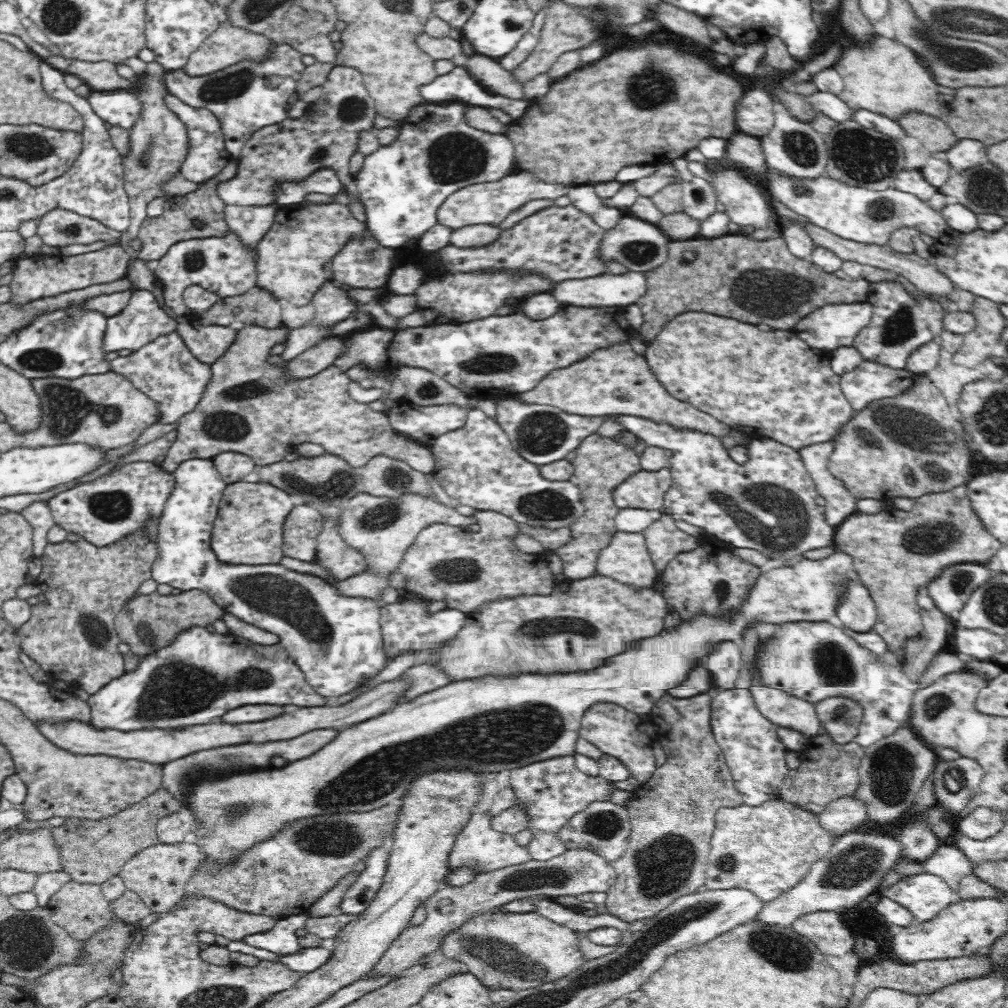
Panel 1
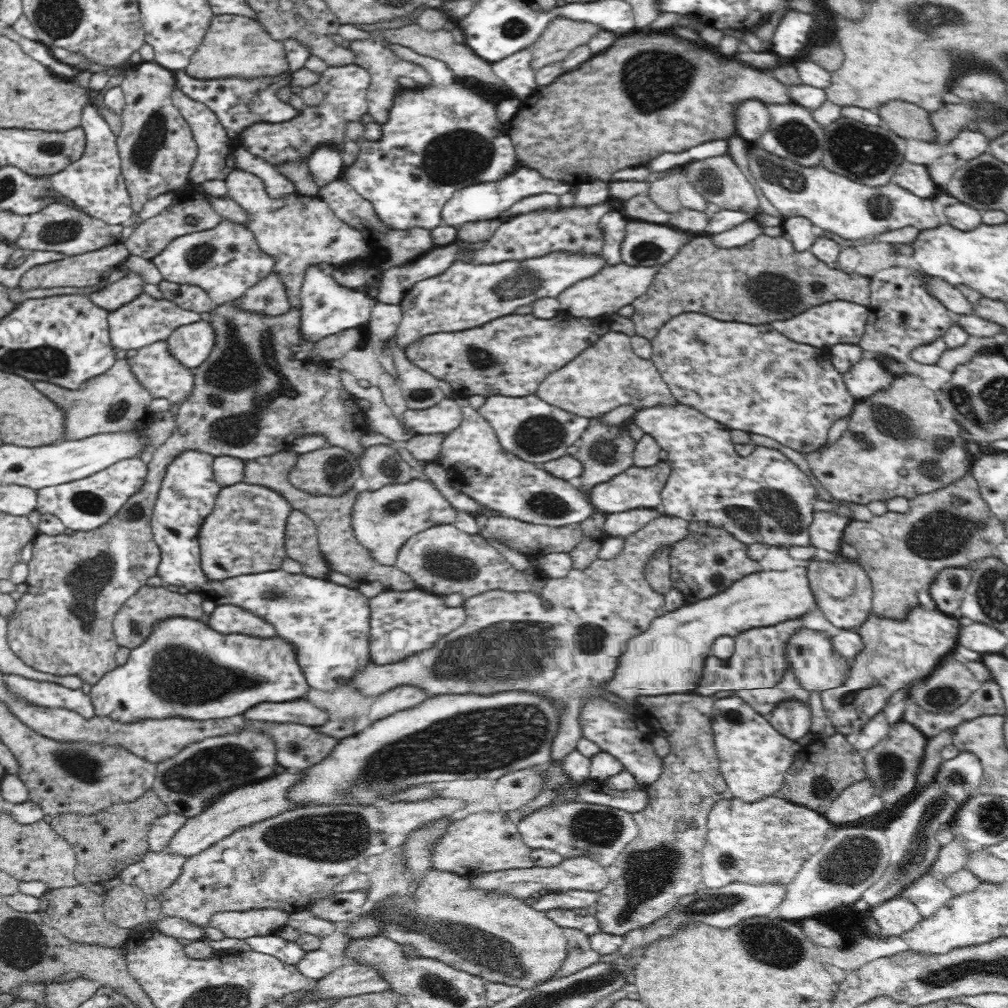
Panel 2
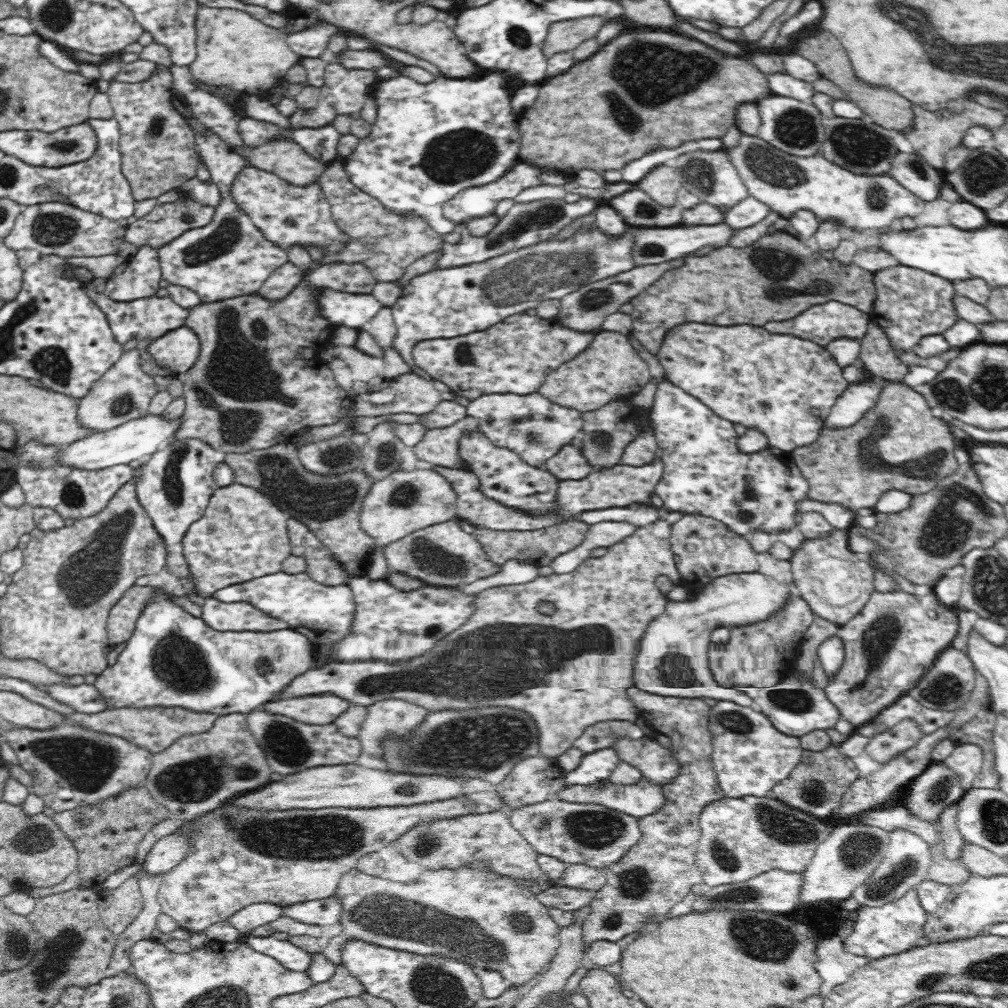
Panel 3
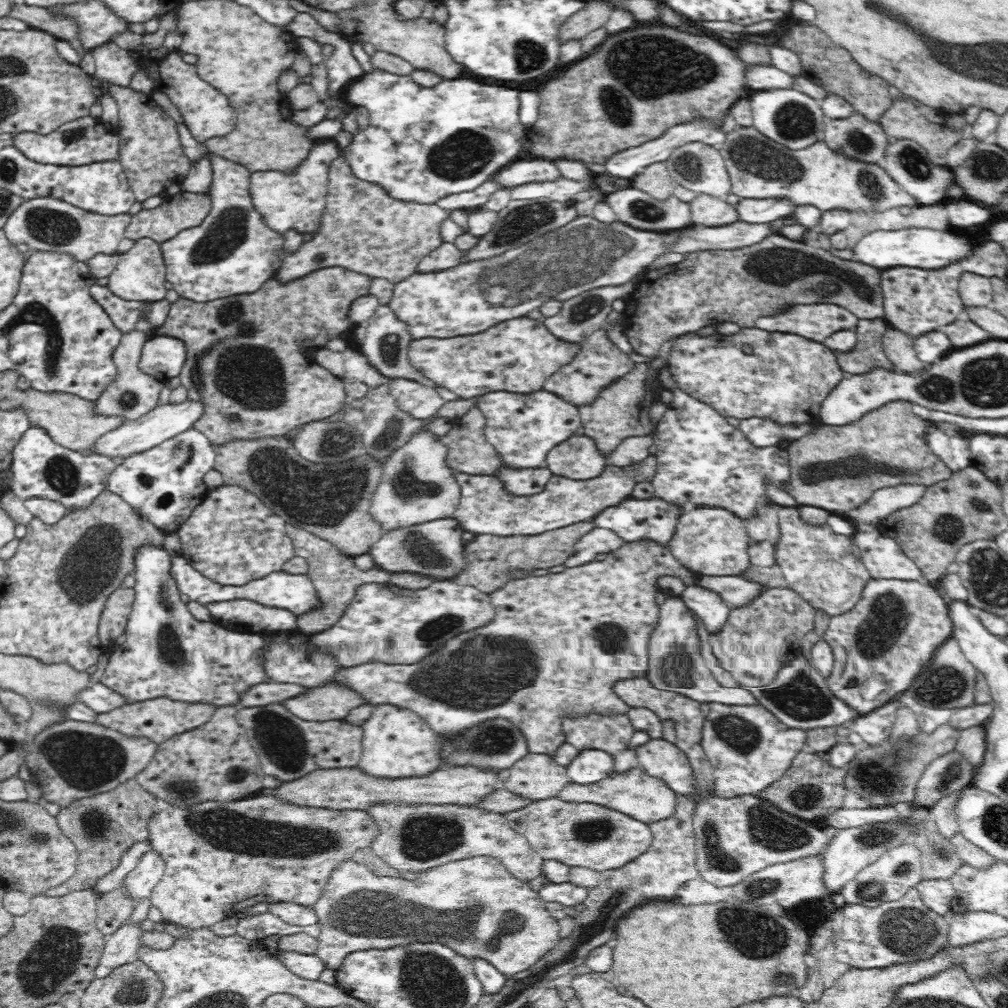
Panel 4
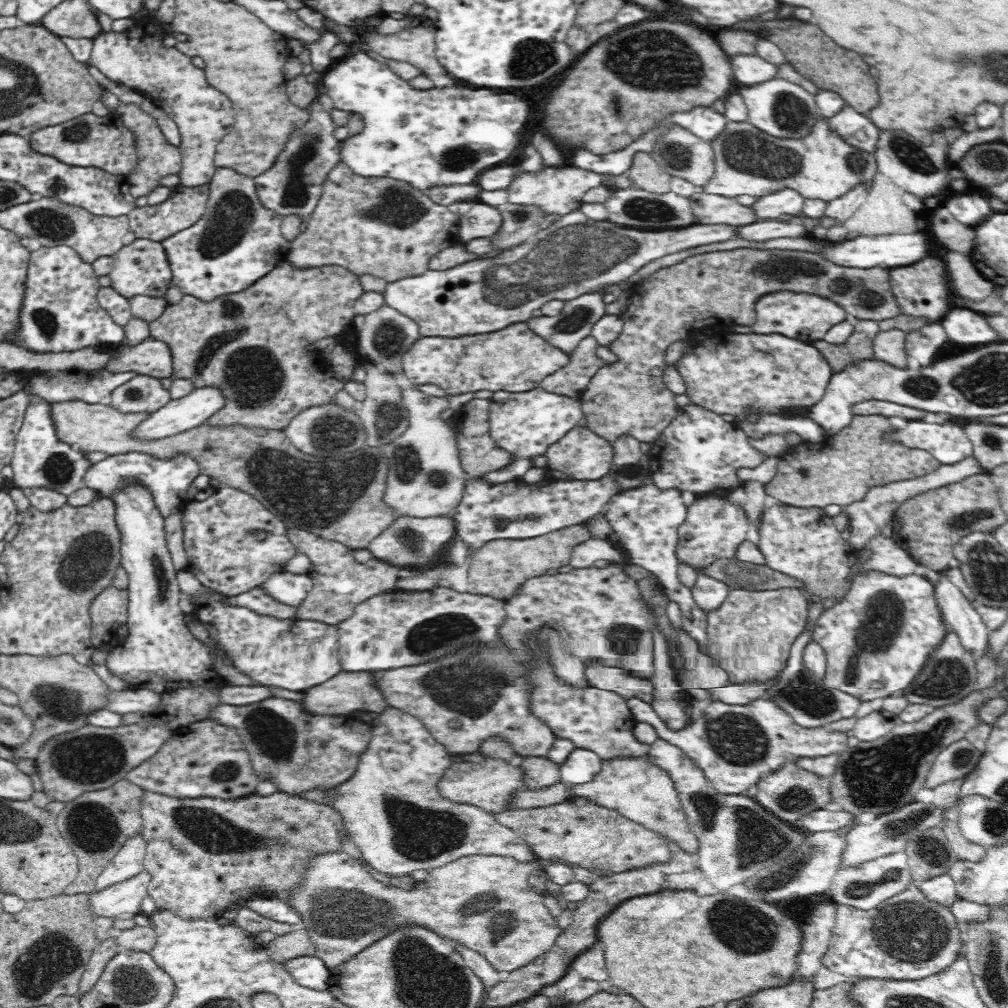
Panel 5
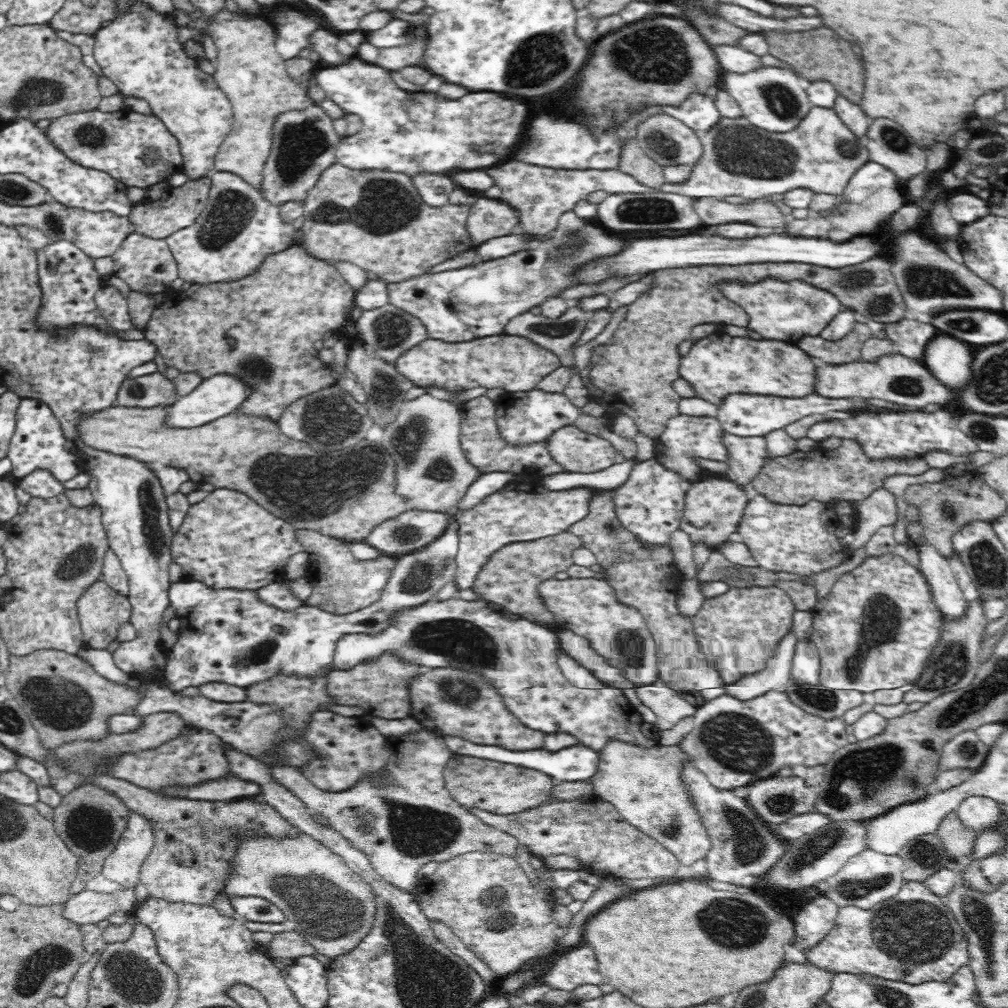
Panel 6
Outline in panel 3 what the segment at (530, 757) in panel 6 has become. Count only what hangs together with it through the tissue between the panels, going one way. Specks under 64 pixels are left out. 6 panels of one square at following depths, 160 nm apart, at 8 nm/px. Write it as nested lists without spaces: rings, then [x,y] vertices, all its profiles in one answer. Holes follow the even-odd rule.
[[[605,748],[596,752],[586,753],[579,762],[578,768],[565,773],[566,784],[594,784],[610,778],[612,770],[620,764],[614,748]]]

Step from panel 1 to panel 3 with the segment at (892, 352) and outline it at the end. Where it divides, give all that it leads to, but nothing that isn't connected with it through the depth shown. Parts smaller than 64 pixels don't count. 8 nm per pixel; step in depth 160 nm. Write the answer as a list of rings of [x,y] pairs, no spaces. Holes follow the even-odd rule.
[[[891,266],[874,273],[876,300],[869,314],[876,316],[876,324],[888,334],[888,341],[896,352],[910,352],[922,338],[942,335],[959,318],[954,311],[953,296],[957,294],[953,282],[919,268]]]

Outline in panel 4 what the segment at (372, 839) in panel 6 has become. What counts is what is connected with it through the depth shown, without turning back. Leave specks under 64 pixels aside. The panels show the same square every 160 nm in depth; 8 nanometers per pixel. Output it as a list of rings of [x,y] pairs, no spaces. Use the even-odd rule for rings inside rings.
[[[392,704],[374,705],[370,718],[362,723],[362,752],[358,767],[374,778],[424,776],[441,768],[440,750],[442,743],[421,716]],[[378,803],[367,811],[379,826],[369,853],[380,857],[398,871],[420,873],[435,867],[476,856],[490,856],[501,862],[510,874],[526,881],[543,876],[543,859],[524,836],[514,831],[504,814],[465,805],[406,805]]]

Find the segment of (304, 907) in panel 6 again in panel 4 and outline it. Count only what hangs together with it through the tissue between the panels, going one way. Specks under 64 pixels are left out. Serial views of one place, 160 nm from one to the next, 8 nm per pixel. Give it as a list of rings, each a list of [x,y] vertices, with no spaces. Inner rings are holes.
[[[476,856],[450,862],[449,864],[420,872],[414,880],[408,880],[404,877],[375,876],[373,872],[362,864],[362,861],[358,864],[352,860],[344,861],[329,876],[322,892],[320,892],[320,900],[314,905],[314,910],[317,916],[319,916],[319,924],[321,925],[321,934],[317,938],[317,951],[315,955],[322,959],[326,969],[332,971],[338,971],[338,968],[343,964],[343,960],[346,956],[352,954],[352,952],[370,949],[389,949],[411,943],[441,943],[446,947],[454,949],[460,956],[469,959],[476,959],[480,956],[482,959],[486,959],[487,962],[490,962],[501,974],[508,978],[534,966],[561,939],[558,921],[547,910],[547,901],[542,901],[539,894],[533,892],[526,881],[518,880],[507,871],[500,861],[490,856]]]

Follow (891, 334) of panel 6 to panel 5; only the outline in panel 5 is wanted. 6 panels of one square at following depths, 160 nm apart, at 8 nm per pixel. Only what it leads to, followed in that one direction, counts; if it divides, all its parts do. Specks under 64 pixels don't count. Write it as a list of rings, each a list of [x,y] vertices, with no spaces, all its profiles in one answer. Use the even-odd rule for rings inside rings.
[[[941,323],[925,324],[923,327],[906,333],[906,353],[914,357],[922,367],[930,366],[938,352],[944,349],[948,337]]]

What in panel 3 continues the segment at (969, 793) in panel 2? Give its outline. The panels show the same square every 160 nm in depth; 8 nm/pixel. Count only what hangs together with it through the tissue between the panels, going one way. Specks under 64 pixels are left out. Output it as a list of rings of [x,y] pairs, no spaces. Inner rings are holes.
[[[957,744],[954,751],[942,762],[958,775],[964,792],[973,787],[974,779],[980,774],[984,755],[982,749],[974,744]]]

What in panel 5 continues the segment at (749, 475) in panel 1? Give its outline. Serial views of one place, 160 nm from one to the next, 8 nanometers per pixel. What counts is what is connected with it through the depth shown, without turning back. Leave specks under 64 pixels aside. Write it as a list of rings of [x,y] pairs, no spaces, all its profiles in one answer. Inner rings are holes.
[[[684,404],[678,405],[677,416],[664,428],[656,440],[656,450],[653,453],[653,466],[650,472],[653,484],[659,490],[672,490],[676,488],[681,492],[688,491],[698,494],[708,494],[708,492],[730,492],[736,488],[744,488],[744,481],[738,477],[740,468],[756,468],[760,466],[768,457],[750,444],[749,436],[740,429],[737,424],[740,420],[756,421],[761,414],[752,414],[746,419],[738,419],[735,424],[722,420],[722,416],[711,412],[702,405]]]

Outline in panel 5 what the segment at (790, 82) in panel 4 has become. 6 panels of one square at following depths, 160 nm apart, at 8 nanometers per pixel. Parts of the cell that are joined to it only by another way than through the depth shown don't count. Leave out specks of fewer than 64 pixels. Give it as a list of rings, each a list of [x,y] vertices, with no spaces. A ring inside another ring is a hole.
[[[734,56],[732,58],[735,80],[740,80],[742,85],[753,85],[773,79],[778,74],[775,64],[768,64],[760,56]]]

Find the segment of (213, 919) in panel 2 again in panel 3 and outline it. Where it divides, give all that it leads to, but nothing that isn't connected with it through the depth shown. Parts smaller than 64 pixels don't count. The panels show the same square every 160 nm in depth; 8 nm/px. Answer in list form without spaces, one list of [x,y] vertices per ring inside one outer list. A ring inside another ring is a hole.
[[[269,903],[252,904],[243,910],[234,912],[227,920],[232,927],[237,928],[241,933],[246,935],[256,927],[267,925],[273,920],[280,918],[284,915],[283,910],[284,908]]]

